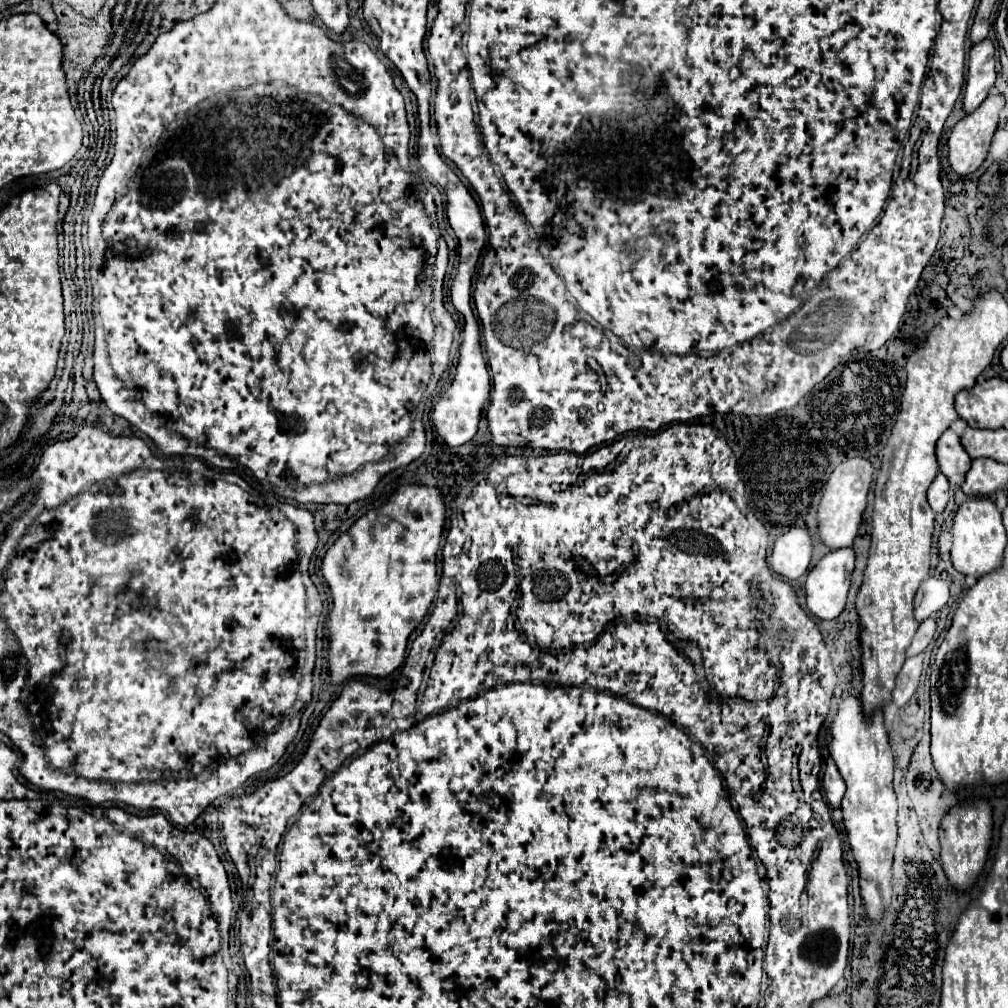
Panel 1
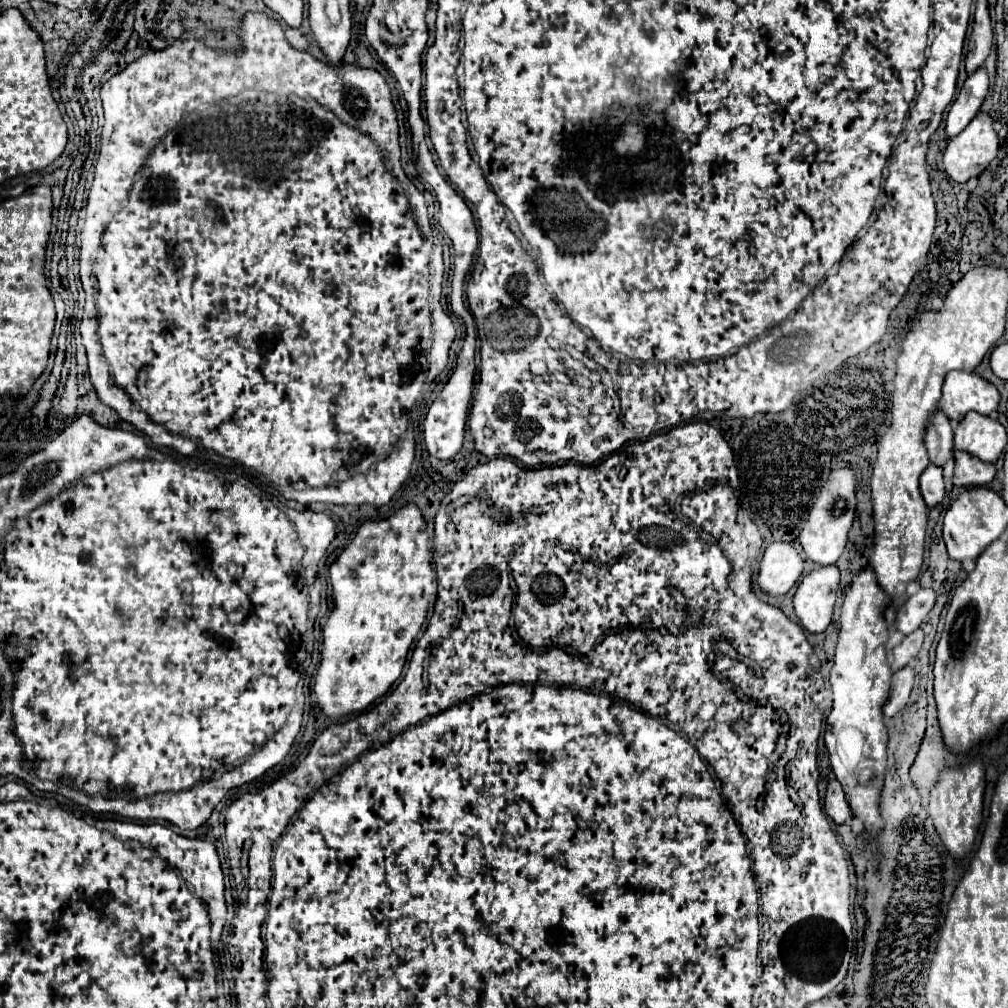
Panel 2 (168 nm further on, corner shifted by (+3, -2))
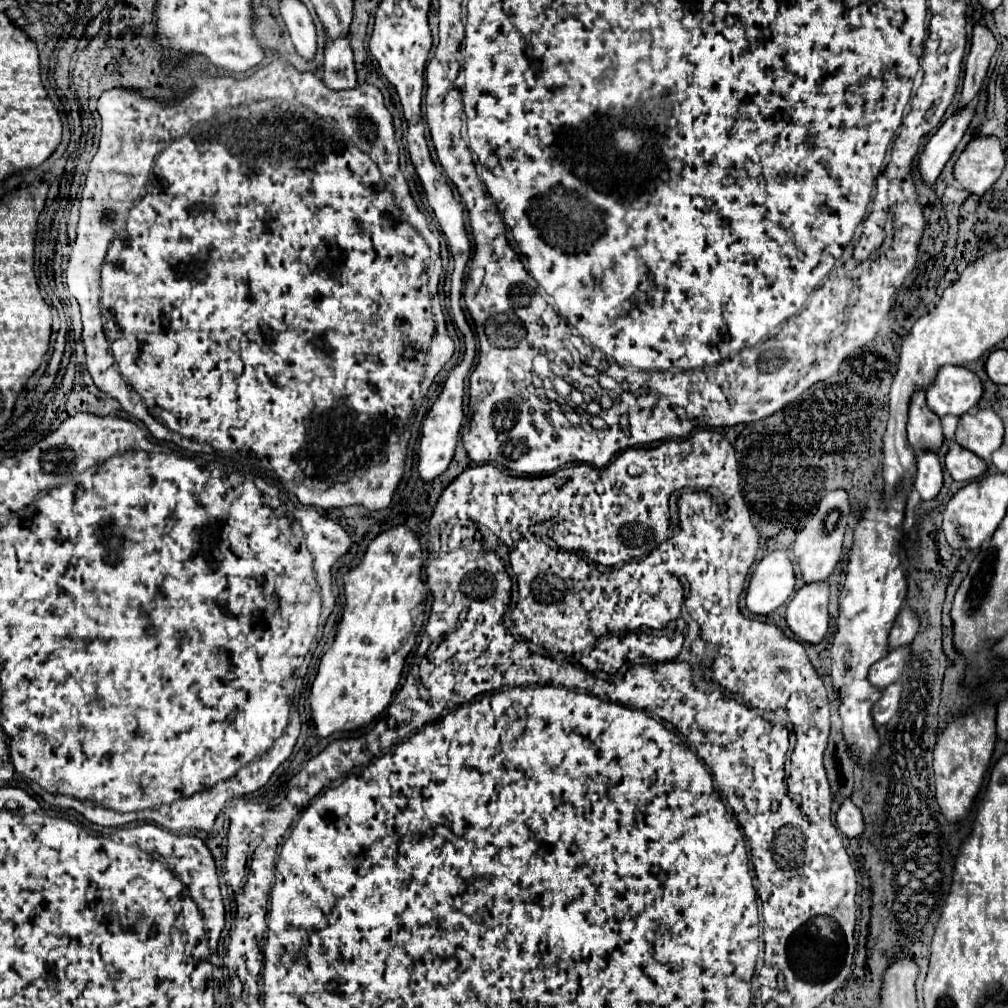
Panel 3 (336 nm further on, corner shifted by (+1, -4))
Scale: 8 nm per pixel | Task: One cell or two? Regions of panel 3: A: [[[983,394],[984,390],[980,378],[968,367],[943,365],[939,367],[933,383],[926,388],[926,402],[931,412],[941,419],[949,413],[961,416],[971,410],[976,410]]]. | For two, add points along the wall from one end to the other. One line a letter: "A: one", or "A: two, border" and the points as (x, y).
A: one

